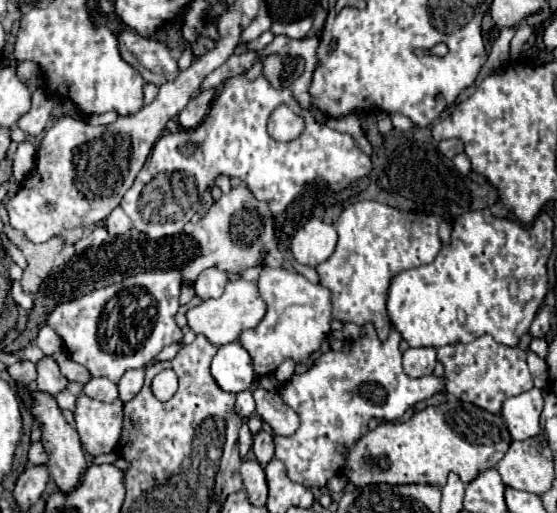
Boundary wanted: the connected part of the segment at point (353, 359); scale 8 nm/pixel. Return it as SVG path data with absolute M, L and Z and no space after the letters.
M366 323L360 329L362 329L360 339L344 341L340 351L330 349L330 351L322 353L308 371L300 373L300 375L294 373L284 383L284 387L280 391L282 399L298 413L300 427L290 437L274 435L276 459L280 459L286 465L288 477L296 483L302 483L304 487L324 487L330 477L334 477L336 473L342 471L342 467L344 467L342 445L354 445L354 441L358 441L362 435L366 435L368 421L372 417L378 417L380 421L396 421L410 407L414 407L416 403L420 403L420 401L424 401L424 399L428 399L434 393L444 389L442 379L438 379L434 375L426 375L422 379L420 377L412 379L402 371L402 353L398 349L402 337L398 335L396 329L392 329L384 341L378 339L372 323Z

